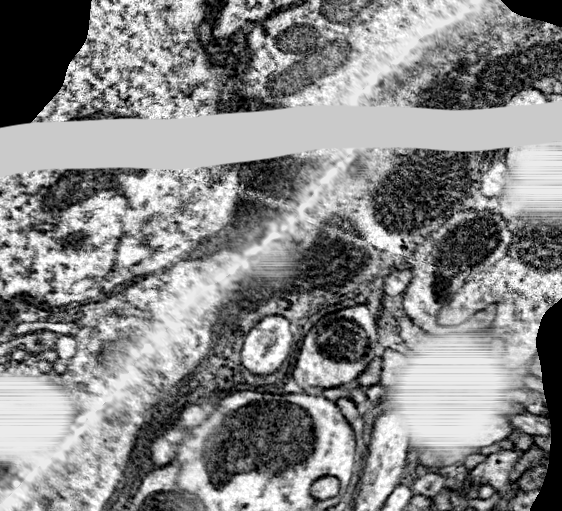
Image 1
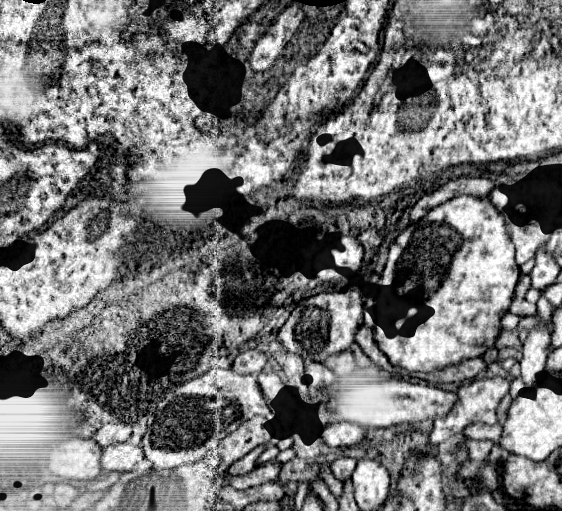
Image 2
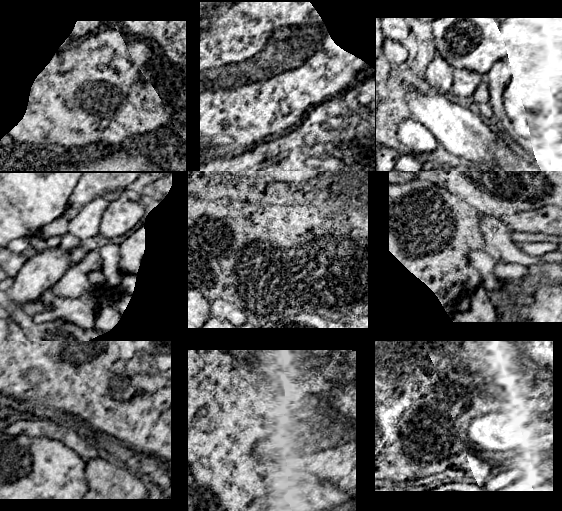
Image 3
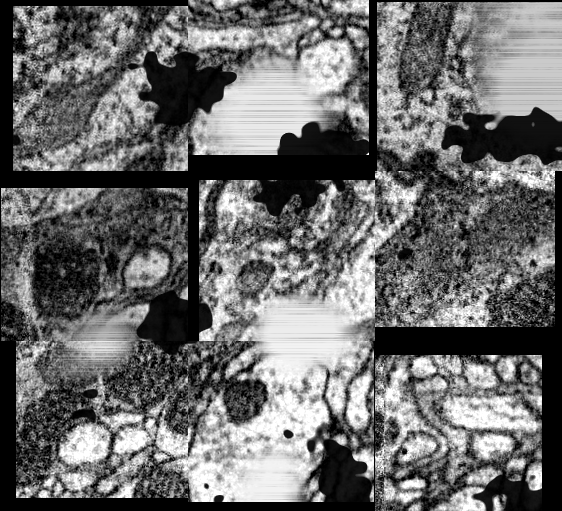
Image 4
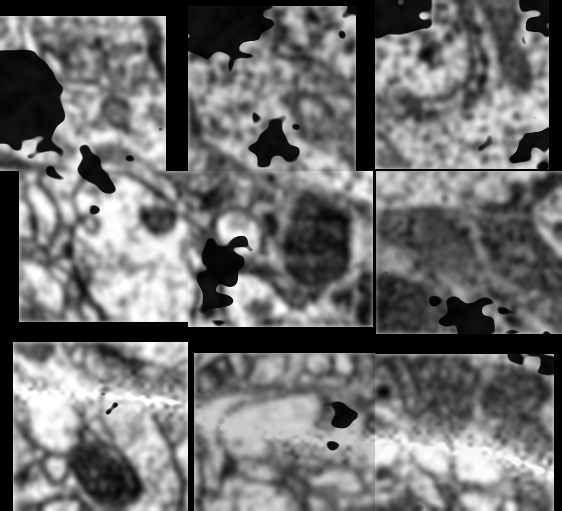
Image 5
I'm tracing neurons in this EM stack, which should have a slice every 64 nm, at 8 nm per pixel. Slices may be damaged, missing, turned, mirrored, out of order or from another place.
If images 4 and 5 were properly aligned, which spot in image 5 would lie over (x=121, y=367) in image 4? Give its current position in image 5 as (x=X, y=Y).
(x=458, y=395)

